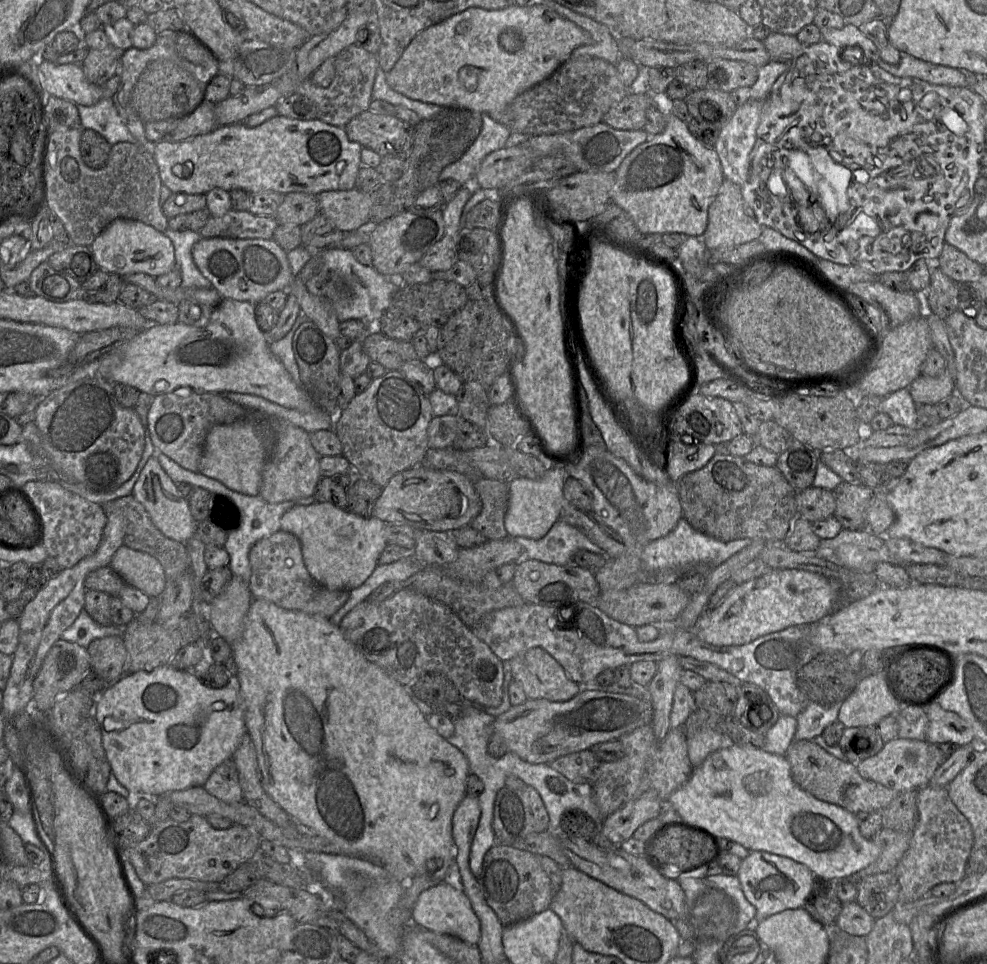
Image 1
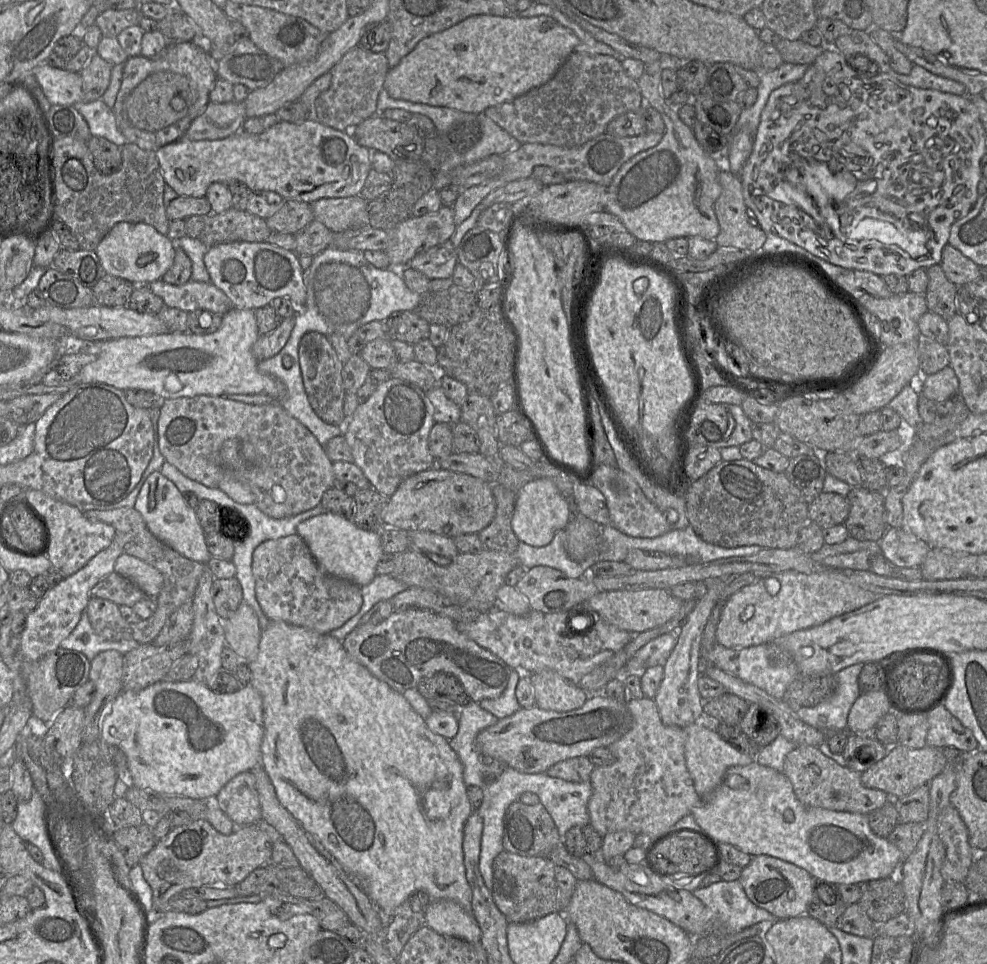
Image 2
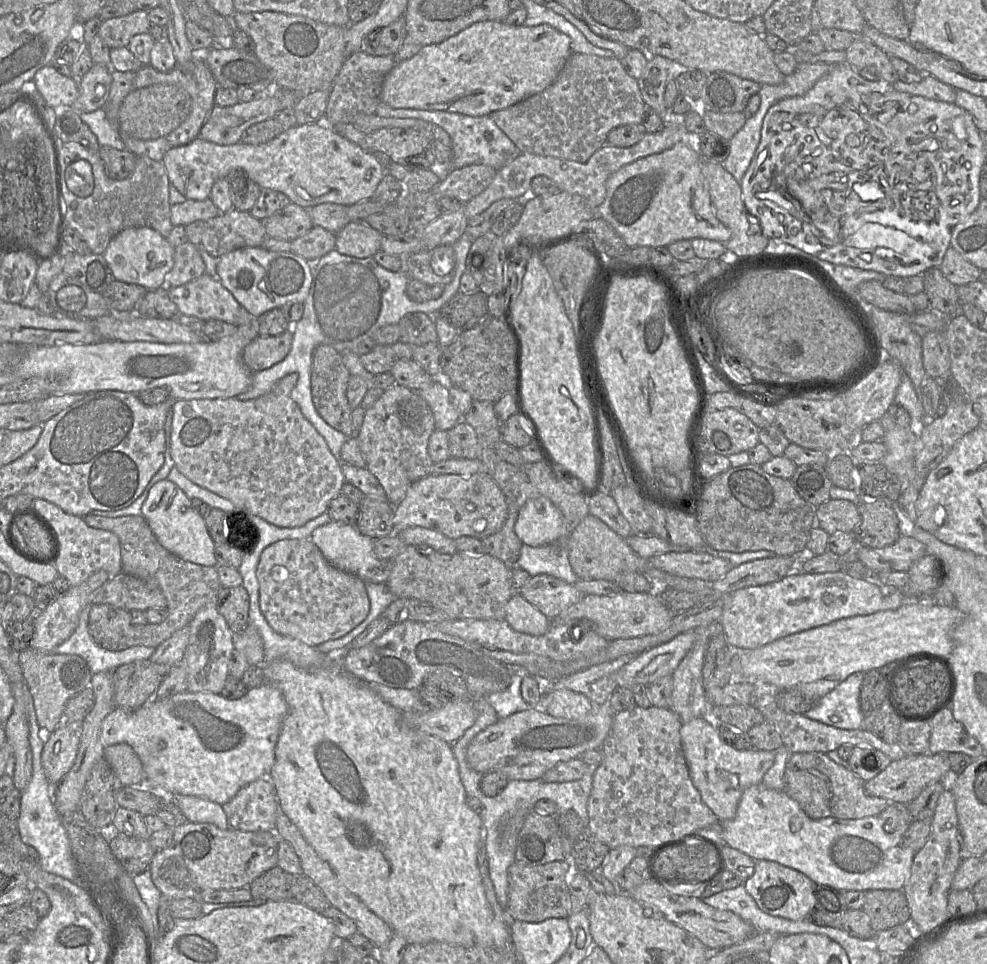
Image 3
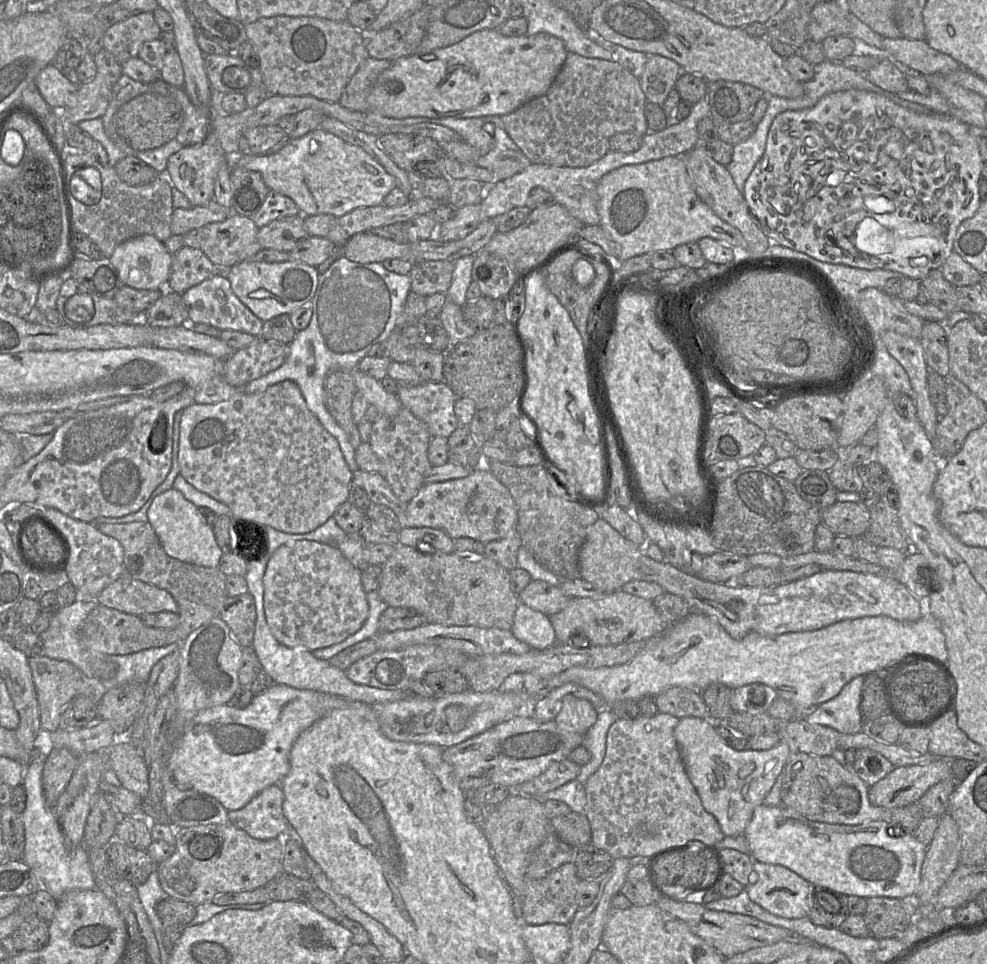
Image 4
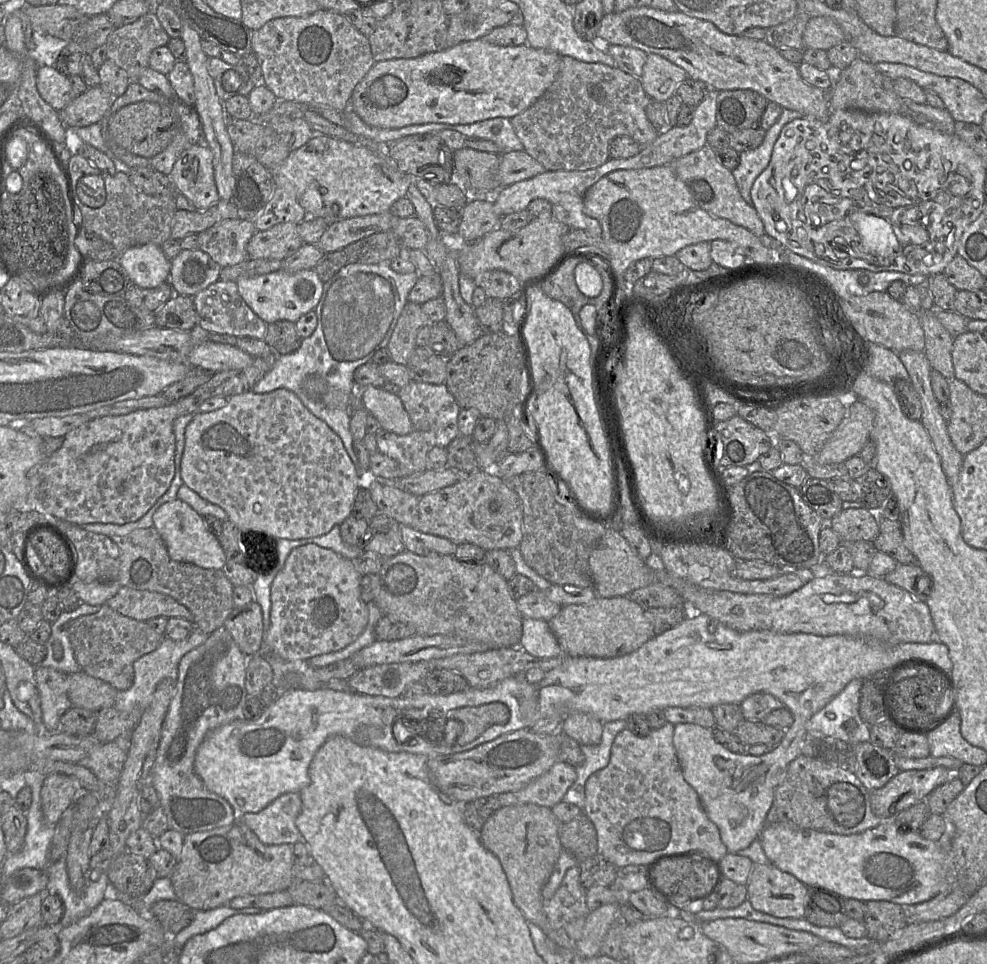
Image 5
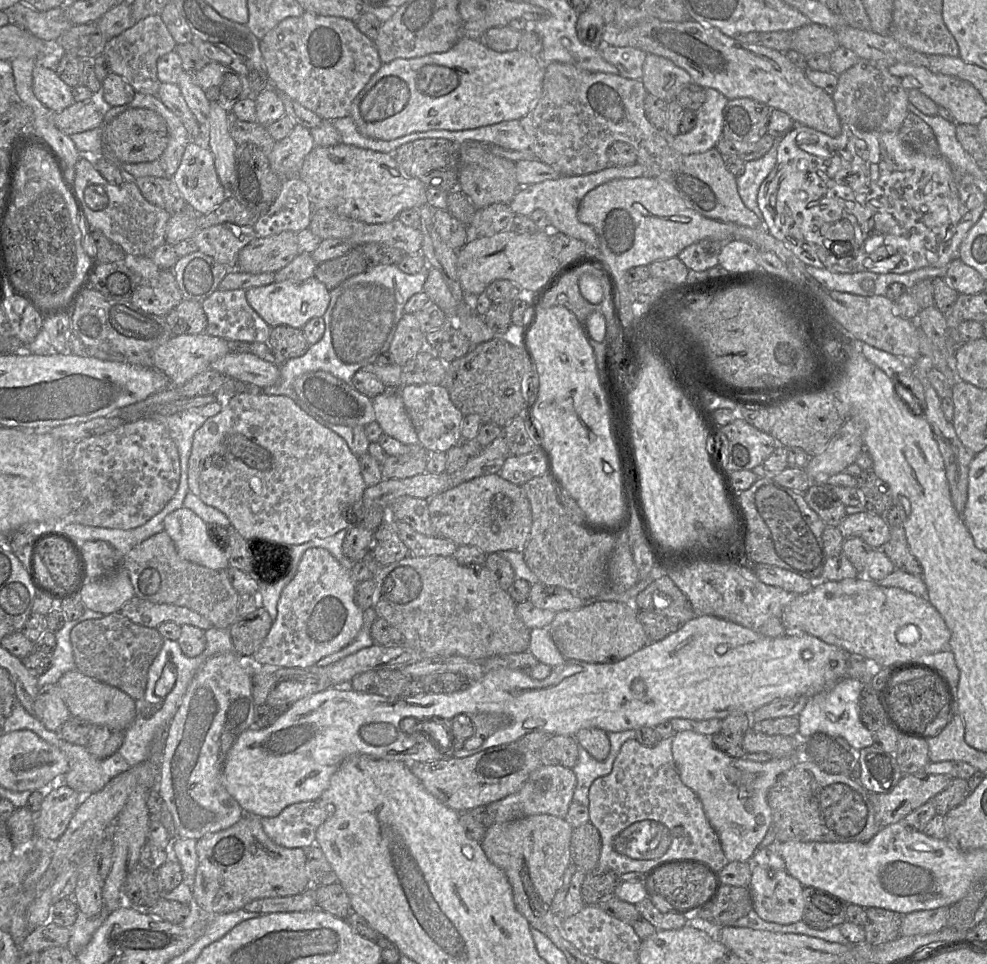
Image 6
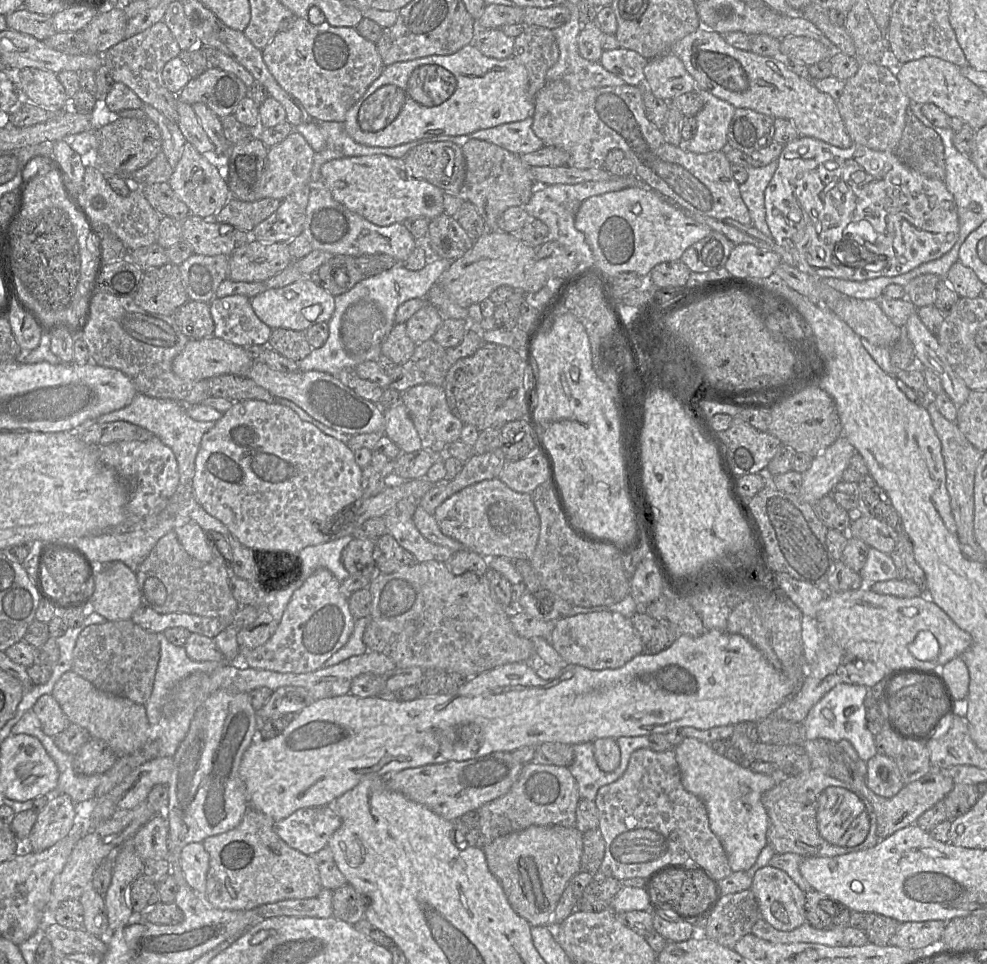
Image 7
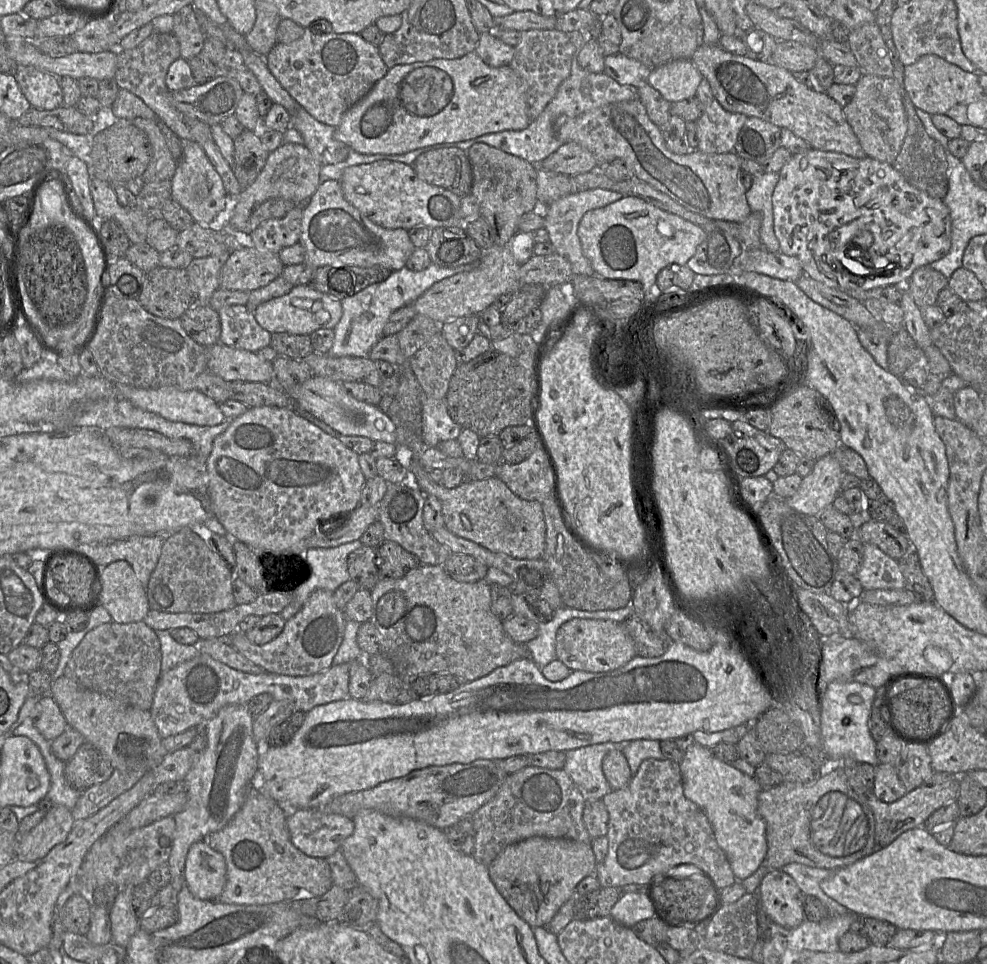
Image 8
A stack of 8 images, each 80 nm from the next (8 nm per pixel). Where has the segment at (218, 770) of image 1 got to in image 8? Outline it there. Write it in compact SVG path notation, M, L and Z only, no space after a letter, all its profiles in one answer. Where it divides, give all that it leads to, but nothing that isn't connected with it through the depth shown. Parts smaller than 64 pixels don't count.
M303 808L287 815L287 827L295 847L307 856L326 859L340 850L345 839L353 833L354 823L346 816L328 813L322 808Z

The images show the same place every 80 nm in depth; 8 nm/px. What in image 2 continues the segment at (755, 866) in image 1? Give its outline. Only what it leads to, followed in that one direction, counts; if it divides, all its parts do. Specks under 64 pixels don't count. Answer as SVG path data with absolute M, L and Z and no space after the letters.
M764 854L752 856L750 863L742 868L739 880L747 897L756 906L767 910L777 919L792 918L807 913L808 903L812 895L814 878L806 870L790 862Z

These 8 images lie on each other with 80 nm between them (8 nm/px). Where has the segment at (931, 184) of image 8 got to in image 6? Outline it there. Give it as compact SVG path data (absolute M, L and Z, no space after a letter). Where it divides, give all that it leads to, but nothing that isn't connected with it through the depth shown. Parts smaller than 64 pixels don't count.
M909 110L899 135L906 146L914 152L930 157L941 155L938 140L932 128Z

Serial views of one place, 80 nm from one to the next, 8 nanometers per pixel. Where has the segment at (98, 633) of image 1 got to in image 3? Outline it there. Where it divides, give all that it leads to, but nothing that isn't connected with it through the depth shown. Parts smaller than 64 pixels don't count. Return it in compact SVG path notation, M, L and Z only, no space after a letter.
M89 603L83 608L74 631L54 649L53 653L74 654L82 657L92 674L114 672L121 665L150 659L155 651L152 647L133 646L122 651L111 651L99 646L93 640L88 628L91 605L92 603Z

